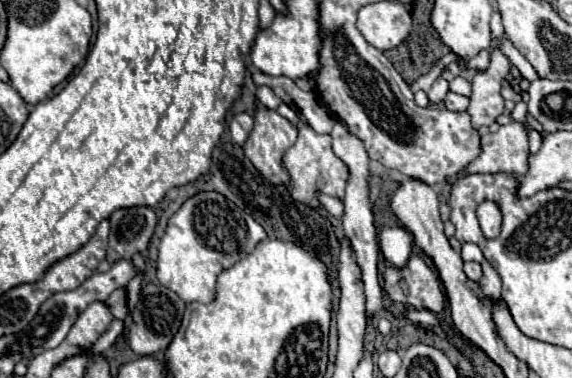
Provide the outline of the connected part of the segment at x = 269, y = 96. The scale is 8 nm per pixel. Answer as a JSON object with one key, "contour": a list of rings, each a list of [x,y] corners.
{"contour":[[[258,86],[258,90],[256,90],[256,98],[266,106],[266,108],[278,108],[278,104],[280,104],[280,98],[268,88],[268,86]]]}

